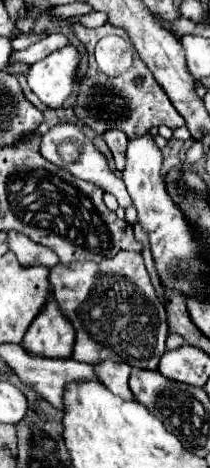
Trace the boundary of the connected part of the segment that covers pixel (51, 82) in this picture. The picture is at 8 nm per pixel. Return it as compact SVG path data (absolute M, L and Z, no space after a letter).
M67 44L27 70L27 86L45 106L59 108L75 86L77 64L79 52Z

